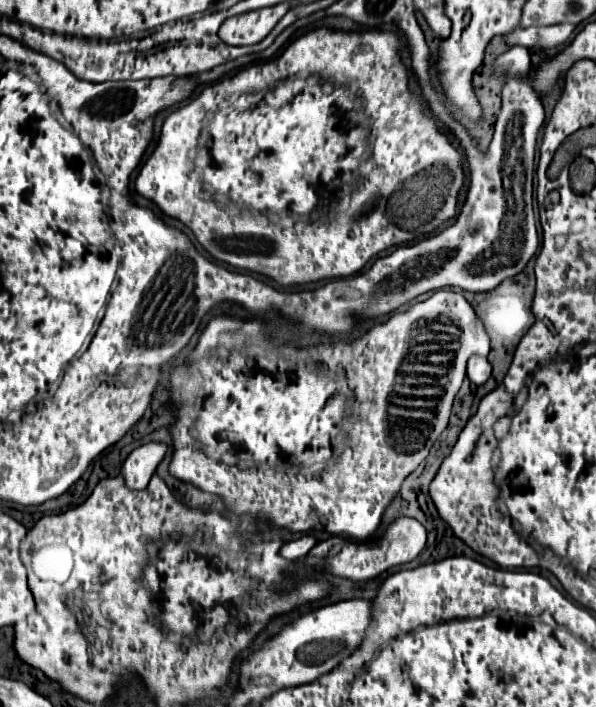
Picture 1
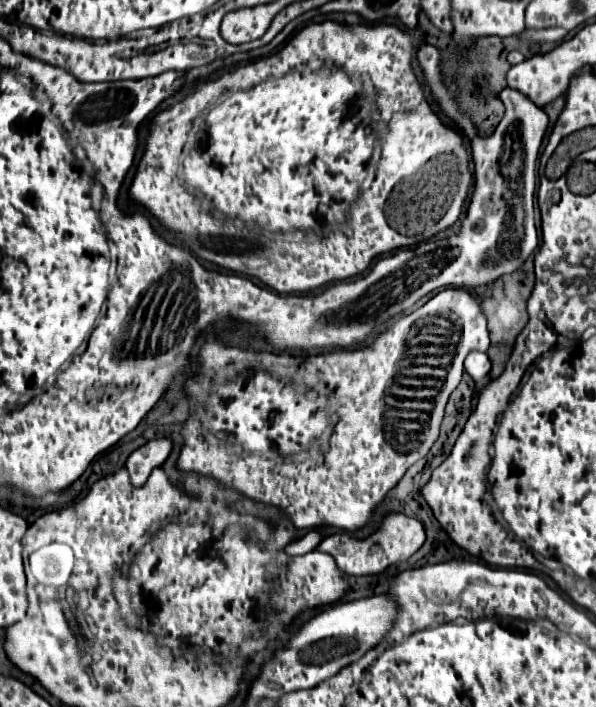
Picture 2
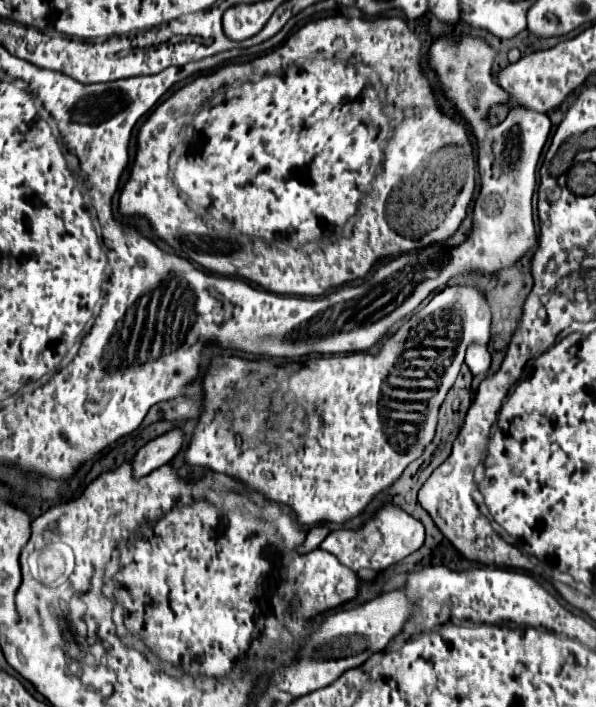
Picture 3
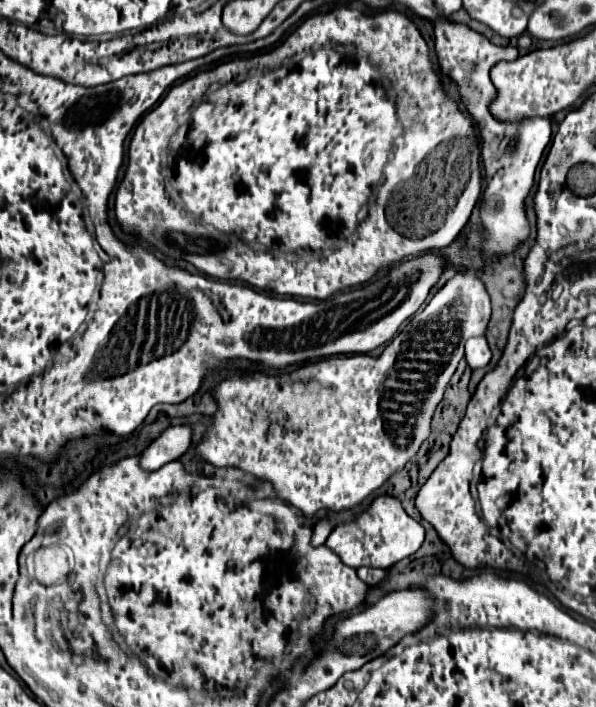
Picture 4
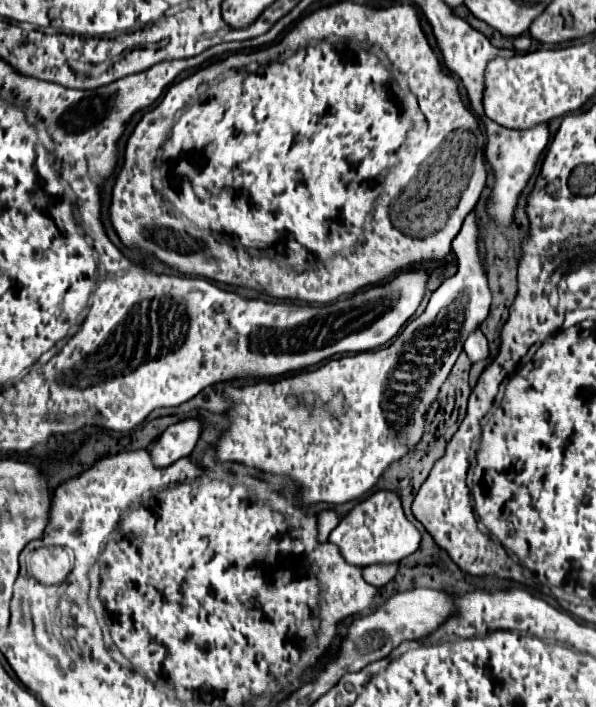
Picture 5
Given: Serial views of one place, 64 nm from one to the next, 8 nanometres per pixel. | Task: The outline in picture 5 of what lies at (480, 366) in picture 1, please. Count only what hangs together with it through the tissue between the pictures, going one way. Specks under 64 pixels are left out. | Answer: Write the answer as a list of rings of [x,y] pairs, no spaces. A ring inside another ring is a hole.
[[[476,330],[468,336],[468,340],[464,342],[464,352],[468,354],[470,362],[476,364],[476,362],[482,362],[482,360],[488,360],[490,352],[488,352],[488,342],[486,342],[486,336]]]

